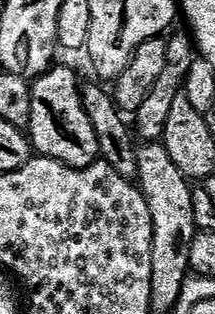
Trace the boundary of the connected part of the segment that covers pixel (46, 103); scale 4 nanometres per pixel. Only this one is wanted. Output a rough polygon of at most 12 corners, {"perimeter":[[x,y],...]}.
{"perimeter":[[72,68],[33,80],[28,134],[65,167],[99,162]]}

